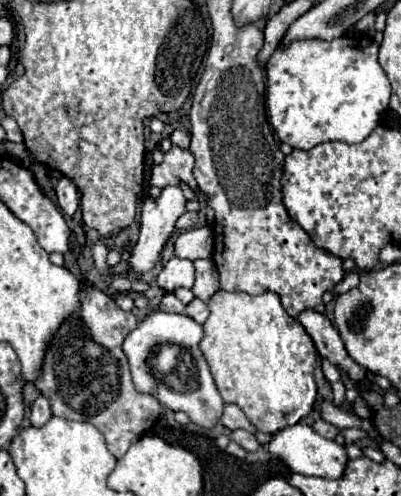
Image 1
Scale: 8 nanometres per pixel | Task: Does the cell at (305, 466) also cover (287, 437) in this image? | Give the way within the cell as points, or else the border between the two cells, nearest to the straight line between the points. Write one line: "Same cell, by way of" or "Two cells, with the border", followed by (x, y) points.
Same cell, by way of (298, 452)

